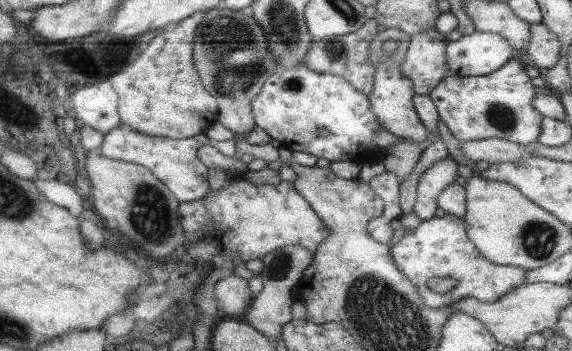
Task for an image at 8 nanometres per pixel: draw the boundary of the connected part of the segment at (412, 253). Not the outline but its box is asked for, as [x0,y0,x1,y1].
[392,214,525,307]

